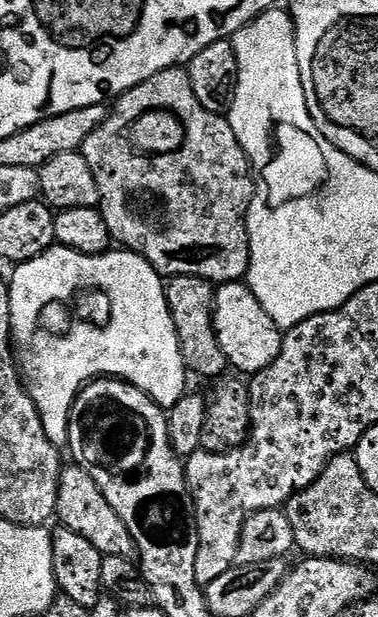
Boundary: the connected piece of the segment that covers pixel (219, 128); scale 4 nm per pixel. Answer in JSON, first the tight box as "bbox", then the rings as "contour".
{"bbox":[80,66,256,285],"contour":[[[185,66],[164,69],[160,73],[156,73],[156,77],[148,77],[148,81],[144,81],[133,87],[132,90],[117,96],[115,103],[118,104],[109,108],[100,129],[93,131],[80,148],[84,161],[88,161],[88,166],[92,169],[92,177],[96,177],[96,185],[100,189],[100,210],[104,221],[108,221],[111,236],[117,242],[119,239],[122,242],[119,244],[125,250],[137,251],[138,254],[143,255],[163,277],[191,275],[192,277],[204,277],[215,285],[245,280],[246,271],[250,267],[250,238],[246,228],[246,218],[254,196],[256,179],[252,174],[250,158],[244,153],[236,133],[232,133],[229,118],[216,113],[208,113],[208,109],[204,109],[204,105],[200,105],[196,93],[192,91],[190,73]]]}

